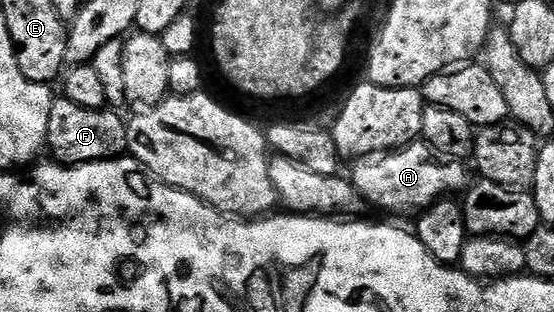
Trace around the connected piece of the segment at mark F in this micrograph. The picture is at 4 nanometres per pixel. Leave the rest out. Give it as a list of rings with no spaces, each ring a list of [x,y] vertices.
[[[65,96],[51,103],[47,146],[56,163],[64,166],[80,166],[86,162],[101,162],[120,157],[127,150],[127,122],[119,119],[111,108],[90,110],[73,104]]]

